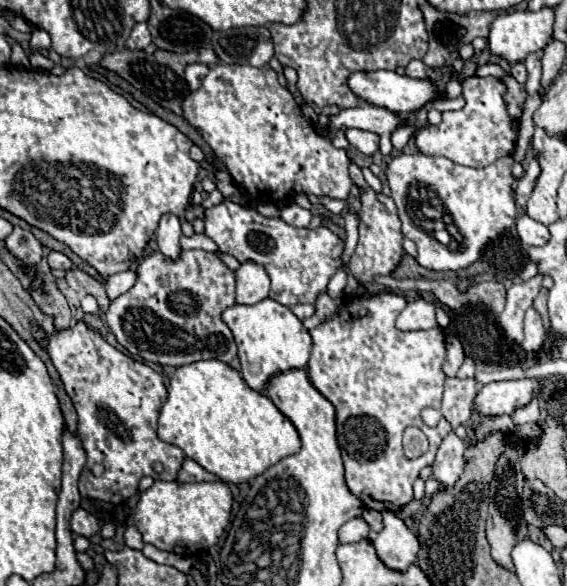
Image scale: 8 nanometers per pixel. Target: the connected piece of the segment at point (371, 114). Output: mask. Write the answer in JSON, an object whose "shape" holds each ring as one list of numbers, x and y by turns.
{"shape":[[364,104,358,108,346,108,340,110,338,116,330,118,332,130,348,130,348,128,360,128,368,130,380,136,382,144,382,156,388,156,392,152,392,134,406,124,404,118,400,118,396,112,390,112,388,108,374,106,374,104]]}

